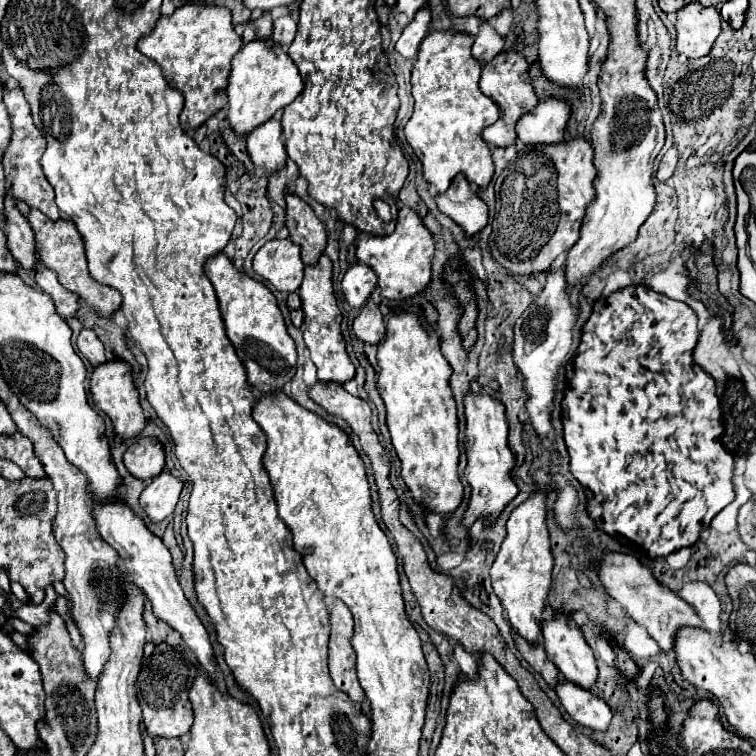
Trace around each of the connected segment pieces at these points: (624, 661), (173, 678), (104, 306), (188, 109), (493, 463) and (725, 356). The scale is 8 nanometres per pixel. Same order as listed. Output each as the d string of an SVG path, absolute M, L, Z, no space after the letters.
M615 648L615 650L617 650L617 664L615 664L615 666L625 674L627 680L635 678L637 672L639 672L637 666L635 666L635 662L633 662L633 660L631 660L631 658L621 650L621 648Z
M161 642L155 646L153 654L143 660L143 668L137 676L137 700L143 708L143 724L151 738L179 738L189 732L193 724L193 712L187 698L187 690L195 678L195 666L191 658L177 646L169 646L167 642Z
M31 210L29 214L29 224L33 228L33 234L35 234L35 248L37 248L37 256L39 260L51 268L59 282L73 294L79 296L79 300L87 302L93 312L101 318L111 318L115 314L115 310L121 306L121 296L119 292L115 292L113 288L109 286L103 286L99 282L95 282L91 276L89 276L89 270L87 270L87 260L85 260L85 246L83 246L83 240L75 228L73 222L67 222L67 220L59 220L59 222L51 222L47 216L43 216L39 210Z
M185 4L171 16L161 16L151 34L137 44L139 52L155 60L167 80L185 96L181 112L181 128L185 132L197 130L207 118L227 108L227 76L231 72L231 56L243 46L231 24L231 12L223 6Z
M469 392L465 396L465 416L467 416L465 450L469 458L465 468L465 478L471 486L471 498L463 514L461 526L469 530L477 518L487 518L489 522L497 522L505 506L517 496L517 486L511 478L511 470L515 468L515 454L507 444L509 424L503 404L487 394Z
M719 316L709 318L709 322L703 326L699 342L693 350L693 360L715 380L723 380L729 376L741 378L739 366L727 348Z

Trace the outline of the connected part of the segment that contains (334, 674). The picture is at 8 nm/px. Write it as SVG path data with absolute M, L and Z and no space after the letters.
M333 600L331 606L331 634L329 634L329 672L335 686L351 696L355 702L363 702L365 692L355 676L355 650L351 646L353 620L349 608L341 600Z

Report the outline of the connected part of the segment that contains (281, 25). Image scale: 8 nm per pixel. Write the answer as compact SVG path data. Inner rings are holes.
M283 16L273 22L273 36L271 36L273 42L281 46L289 46L295 40L295 34L297 34L297 22L293 18Z

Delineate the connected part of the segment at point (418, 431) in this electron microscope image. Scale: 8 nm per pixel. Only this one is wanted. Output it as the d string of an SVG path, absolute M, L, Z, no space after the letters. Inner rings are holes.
M367 300L359 310L359 316L353 320L353 332L357 338L369 344L379 344L377 362L379 362L379 380L377 390L387 408L387 426L393 438L393 446L401 460L401 478L415 496L419 504L423 504L429 512L437 514L451 514L463 498L463 486L457 476L459 464L459 420L457 420L457 406L453 392L449 388L449 378L453 374L451 364L439 350L439 336L413 312L401 312L387 322L387 336L385 336L385 322L383 314L373 300Z

